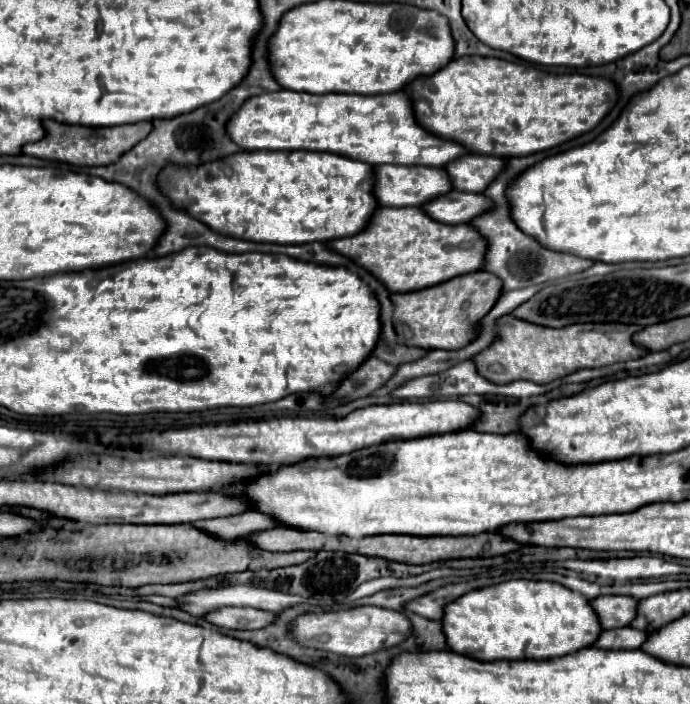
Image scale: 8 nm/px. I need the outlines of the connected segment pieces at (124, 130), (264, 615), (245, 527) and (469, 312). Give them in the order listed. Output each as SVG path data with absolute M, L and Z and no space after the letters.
M43 121L45 137L35 143L27 143L23 147L25 155L33 155L39 159L49 159L49 161L61 161L77 167L93 167L93 165L109 165L121 157L127 149L131 149L137 141L145 139L151 131L149 121L139 121L133 125L119 125L119 127L83 127L83 125L61 125L57 121Z
M229 607L229 609L217 609L217 613L205 613L203 619L215 627L225 629L261 629L275 619L275 613L253 607L245 609Z
M243 513L243 515L233 515L233 517L219 517L219 519L207 519L195 523L195 527L219 537L219 539L237 539L237 537L247 537L257 531L267 531L277 527L277 519L263 515L263 513Z
M473 271L439 285L413 291L393 293L393 327L403 345L421 349L461 349L471 341L471 329L495 305L501 295L501 281L487 271Z

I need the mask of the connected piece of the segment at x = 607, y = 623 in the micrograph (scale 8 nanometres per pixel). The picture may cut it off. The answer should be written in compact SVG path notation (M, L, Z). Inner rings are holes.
M605 595L589 601L593 611L599 617L601 629L617 629L627 627L633 621L633 613L637 607L637 599L623 595Z

